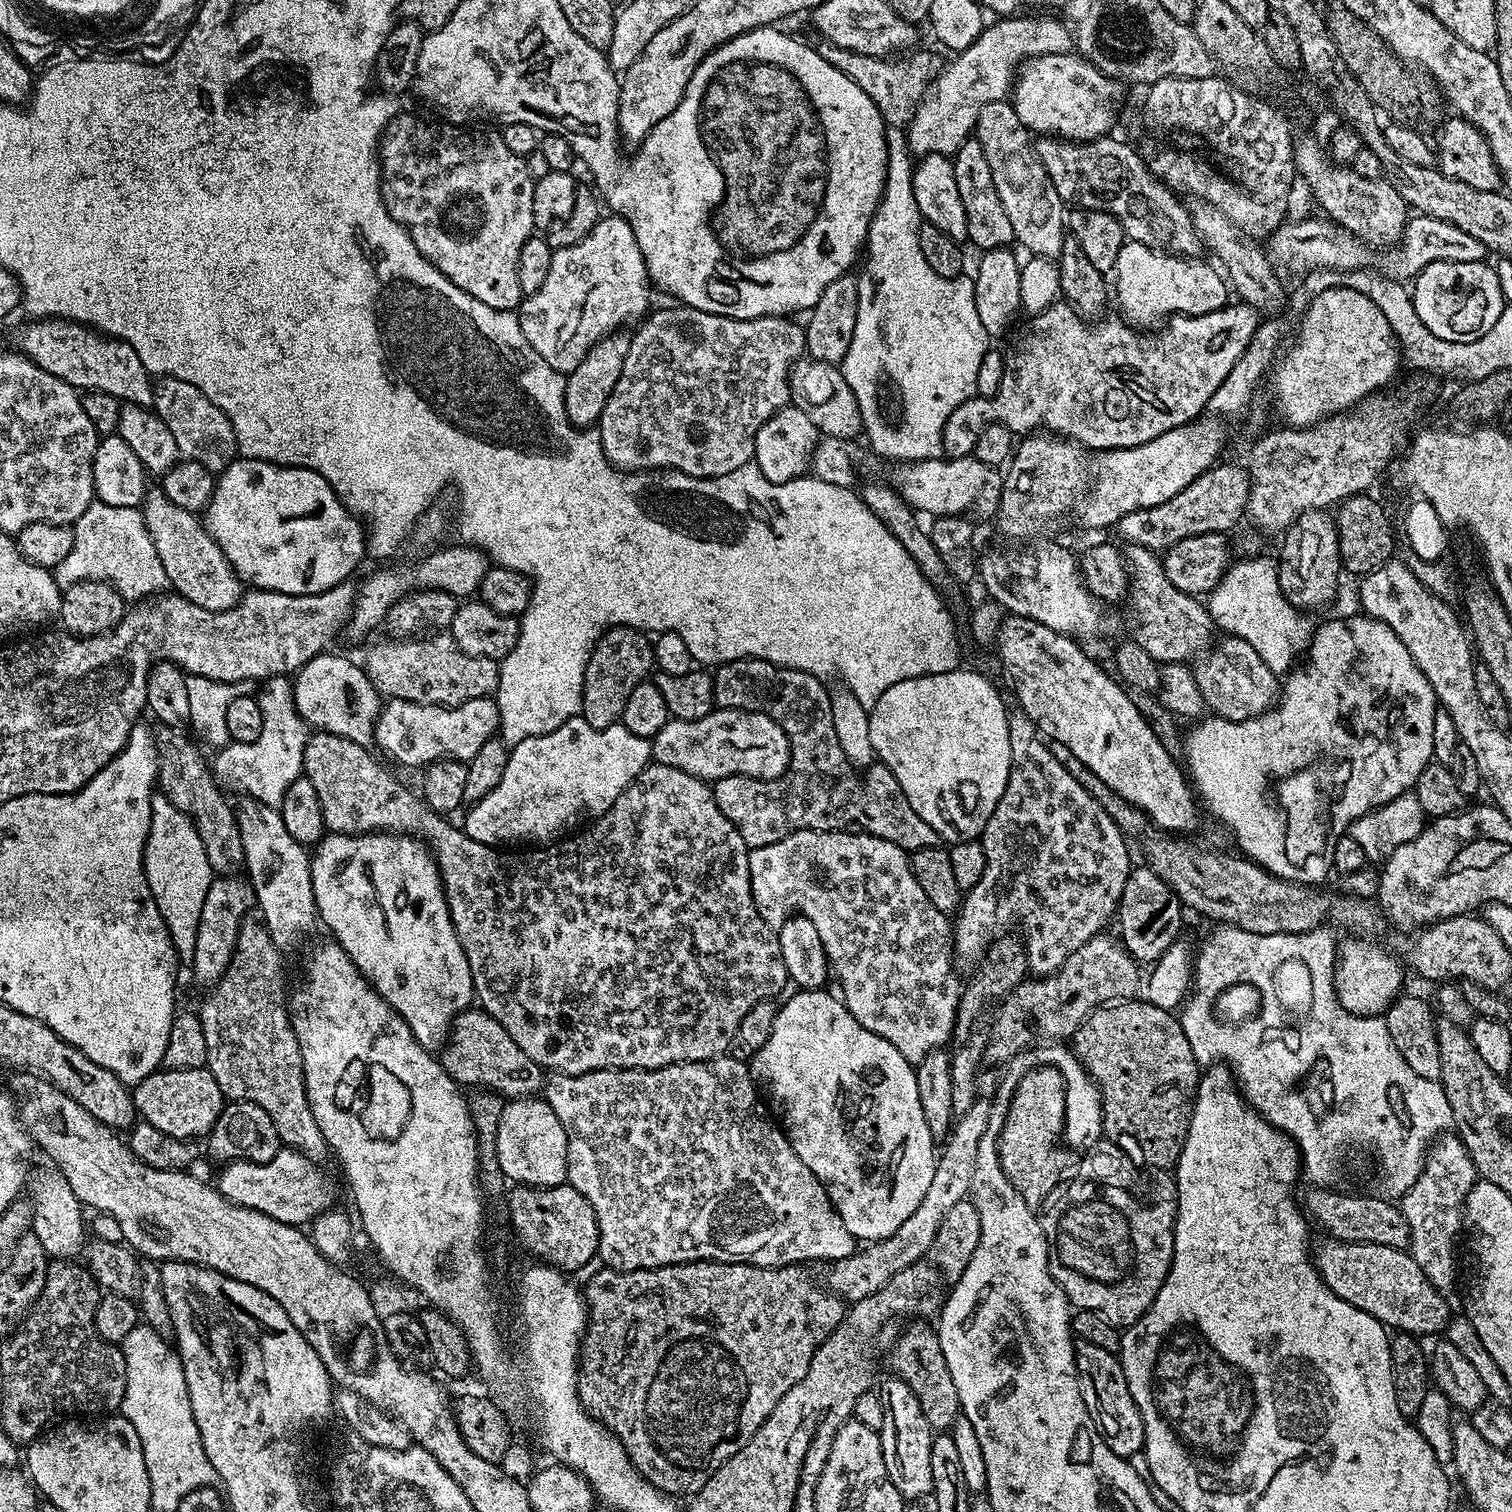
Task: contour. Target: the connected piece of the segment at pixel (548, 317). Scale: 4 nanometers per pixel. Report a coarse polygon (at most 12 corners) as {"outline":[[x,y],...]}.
{"outline":[[605,215],[553,251],[521,299],[522,334],[570,373],[645,319],[634,230]]}

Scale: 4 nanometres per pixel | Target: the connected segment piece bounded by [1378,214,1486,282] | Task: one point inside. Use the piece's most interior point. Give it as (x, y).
(1426, 240)

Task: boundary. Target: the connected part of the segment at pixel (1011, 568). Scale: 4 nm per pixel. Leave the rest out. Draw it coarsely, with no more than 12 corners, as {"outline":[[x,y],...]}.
{"outline":[[1032,542],[979,557],[1005,613],[1063,636],[1104,624],[1078,556]]}

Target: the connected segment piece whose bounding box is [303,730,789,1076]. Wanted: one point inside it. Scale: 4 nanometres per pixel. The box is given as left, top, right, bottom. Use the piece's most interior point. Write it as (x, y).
(639, 945)

